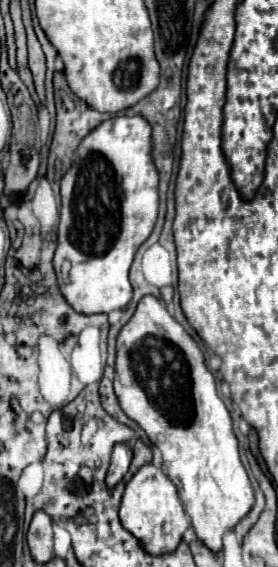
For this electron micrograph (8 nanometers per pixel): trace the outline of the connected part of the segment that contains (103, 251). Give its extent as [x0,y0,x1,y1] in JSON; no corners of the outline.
[54,115,158,315]

